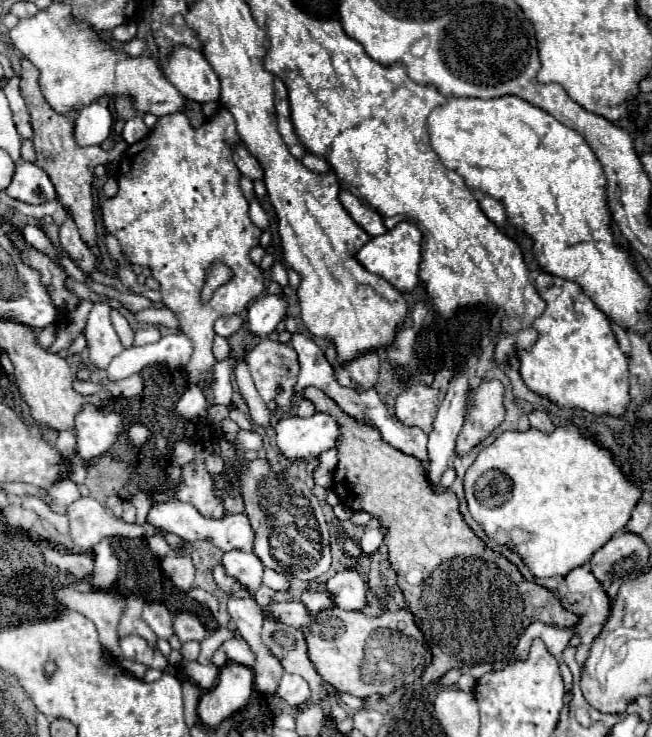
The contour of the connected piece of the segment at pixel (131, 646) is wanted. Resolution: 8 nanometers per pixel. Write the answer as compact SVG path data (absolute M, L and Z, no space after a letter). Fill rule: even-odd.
M123 636L119 638L119 646L123 650L123 656L129 660L143 662L149 668L157 668L157 670L163 670L167 666L167 660L163 658L163 654L159 650L149 648L149 644L139 636Z

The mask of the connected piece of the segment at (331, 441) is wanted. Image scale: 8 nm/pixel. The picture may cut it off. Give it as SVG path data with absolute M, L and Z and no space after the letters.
M313 414L309 418L289 416L273 426L275 444L289 460L311 460L335 446L339 438L337 422L329 414Z

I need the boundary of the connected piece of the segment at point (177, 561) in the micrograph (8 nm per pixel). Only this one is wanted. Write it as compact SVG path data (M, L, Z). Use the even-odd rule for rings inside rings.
M183 552L183 556L165 556L163 560L163 570L165 574L171 578L171 582L181 590L181 592L189 592L193 588L193 576L195 576L195 568L193 562L189 558L187 552Z

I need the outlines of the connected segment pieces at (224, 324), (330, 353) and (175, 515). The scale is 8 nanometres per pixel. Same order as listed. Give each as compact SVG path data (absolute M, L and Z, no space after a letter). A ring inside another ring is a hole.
M239 316L219 318L219 320L215 322L213 330L215 330L215 334L219 334L219 336L223 336L223 338L229 338L231 334L235 334L235 332L241 328L241 324L243 324L243 320L241 320Z
M329 344L327 352L325 352L325 358L335 368L335 380L341 386L353 388L353 390L375 388L377 374L379 374L377 352L367 352L365 356L361 356L357 360L351 360L347 364L339 364L337 358L335 358L335 348L333 348L333 344Z
M171 500L171 502L163 502L163 504L155 504L149 510L147 522L151 522L153 526L165 530L165 532L173 532L189 542L193 540L209 540L213 546L221 548L221 550L241 550L241 552L251 552L253 550L253 542L255 542L255 532L249 524L249 518L245 514L233 514L233 516L223 516L219 520L213 518L205 518L201 516L193 504L189 502L181 502L181 500Z

